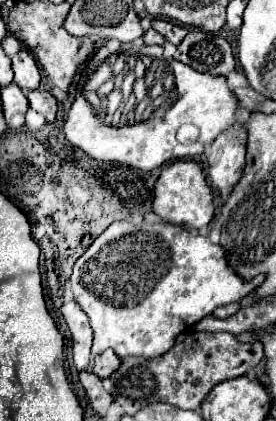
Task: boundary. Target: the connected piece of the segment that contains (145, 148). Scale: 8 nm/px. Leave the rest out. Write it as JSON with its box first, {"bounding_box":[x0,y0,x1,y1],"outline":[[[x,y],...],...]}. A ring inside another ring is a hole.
{"bounding_box":[64,61,238,171],"outline":[[[168,61],[174,73],[174,95],[152,113],[148,121],[124,127],[112,127],[98,121],[92,105],[84,97],[81,88],[76,90],[76,99],[68,111],[64,123],[66,139],[86,151],[96,161],[124,163],[140,171],[154,171],[168,161],[196,159],[202,155],[204,147],[210,145],[228,125],[234,125],[238,101],[226,85],[226,77],[212,77],[210,73],[200,73],[184,63]]]}

